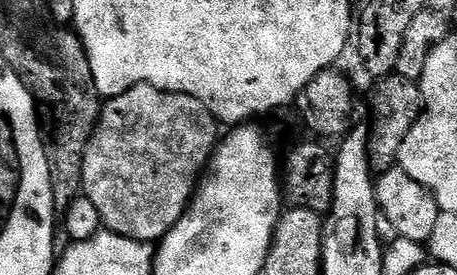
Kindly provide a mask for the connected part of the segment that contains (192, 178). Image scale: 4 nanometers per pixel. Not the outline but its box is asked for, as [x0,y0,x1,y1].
[81,85,220,243]

